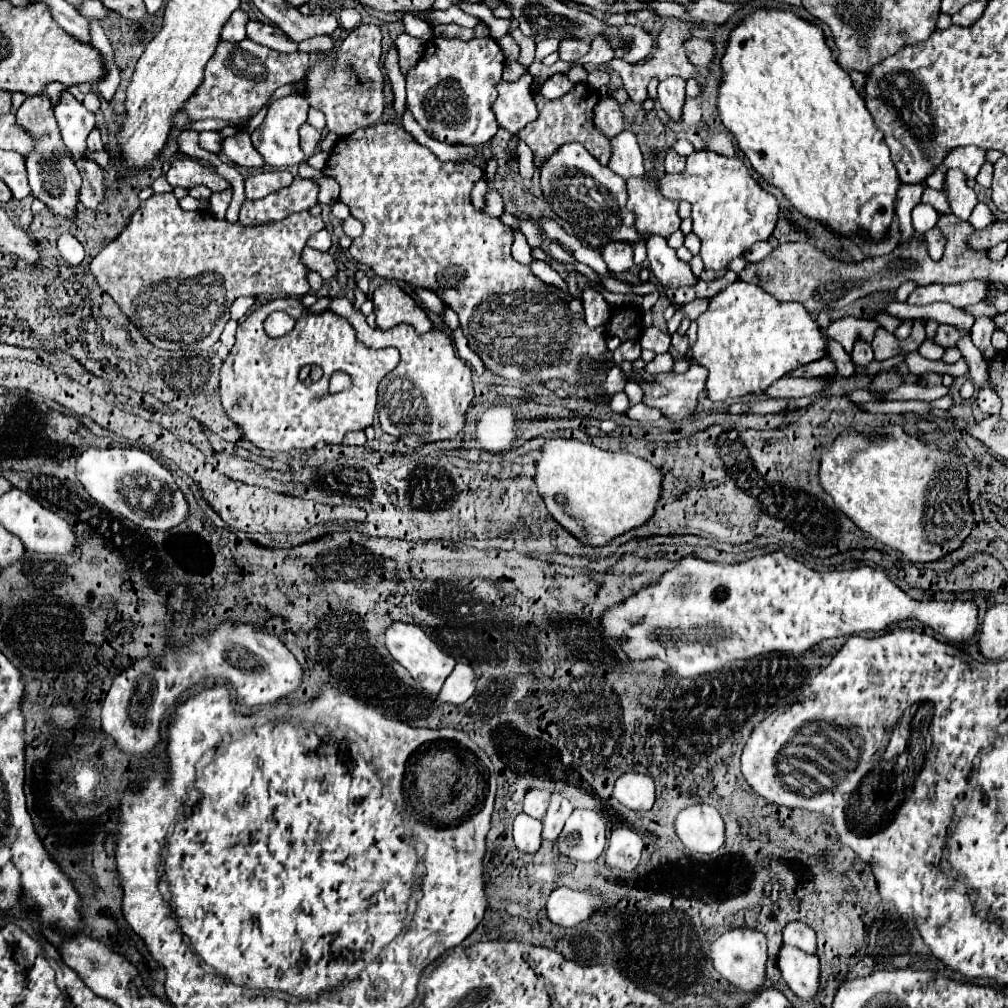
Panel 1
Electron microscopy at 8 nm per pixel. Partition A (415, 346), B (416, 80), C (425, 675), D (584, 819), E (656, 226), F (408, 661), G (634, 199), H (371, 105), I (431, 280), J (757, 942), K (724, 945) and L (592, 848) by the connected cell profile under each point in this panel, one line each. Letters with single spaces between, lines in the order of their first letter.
A
B
C F
D L
E G
H
I
J K

